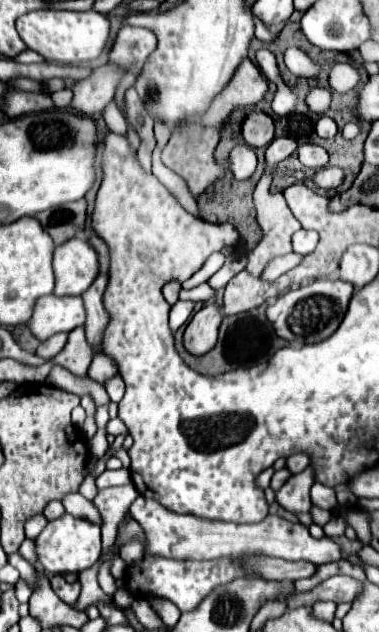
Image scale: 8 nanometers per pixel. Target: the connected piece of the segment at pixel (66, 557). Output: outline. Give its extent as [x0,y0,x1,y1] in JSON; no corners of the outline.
[37,513,101,573]

